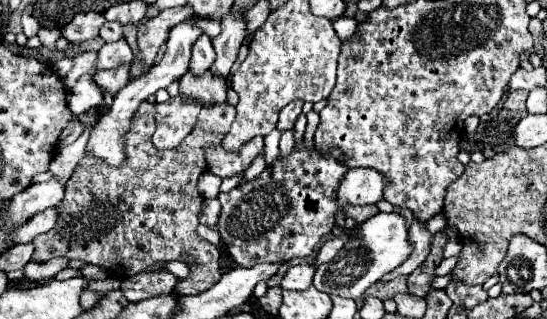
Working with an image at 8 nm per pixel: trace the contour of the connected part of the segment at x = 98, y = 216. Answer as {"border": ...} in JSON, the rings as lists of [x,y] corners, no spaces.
{"border":[[[144,101],[136,111],[132,119],[132,131],[128,131],[126,135],[126,163],[122,163],[122,167],[106,167],[106,163],[98,163],[98,159],[82,159],[79,162],[74,175],[66,185],[64,201],[60,203],[62,219],[58,219],[52,231],[38,235],[38,239],[32,241],[36,247],[34,249],[36,261],[48,261],[52,257],[80,259],[98,265],[108,273],[118,271],[118,277],[132,277],[142,269],[146,269],[148,265],[158,265],[162,261],[172,261],[180,257],[194,257],[198,259],[198,265],[190,269],[190,277],[178,281],[176,291],[180,295],[196,295],[218,283],[222,275],[218,265],[220,253],[214,245],[196,235],[198,215],[204,201],[196,189],[196,183],[198,177],[206,171],[204,149],[220,145],[222,135],[226,135],[226,129],[230,129],[230,123],[236,117],[236,111],[228,103],[222,103],[218,107],[202,107],[192,133],[176,149],[170,151],[160,151],[152,145],[154,115],[156,107],[150,101]]]}

